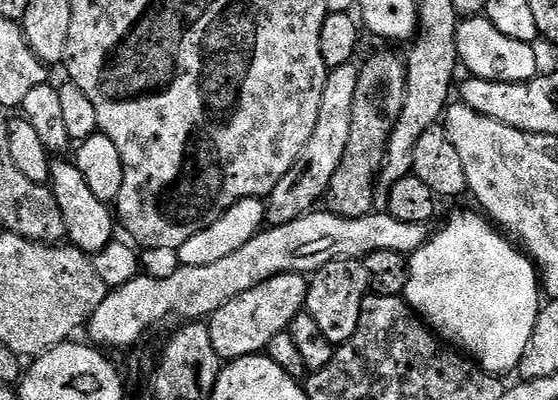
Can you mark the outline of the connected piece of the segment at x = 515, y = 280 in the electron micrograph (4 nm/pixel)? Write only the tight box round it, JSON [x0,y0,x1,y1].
[403,211,542,377]

